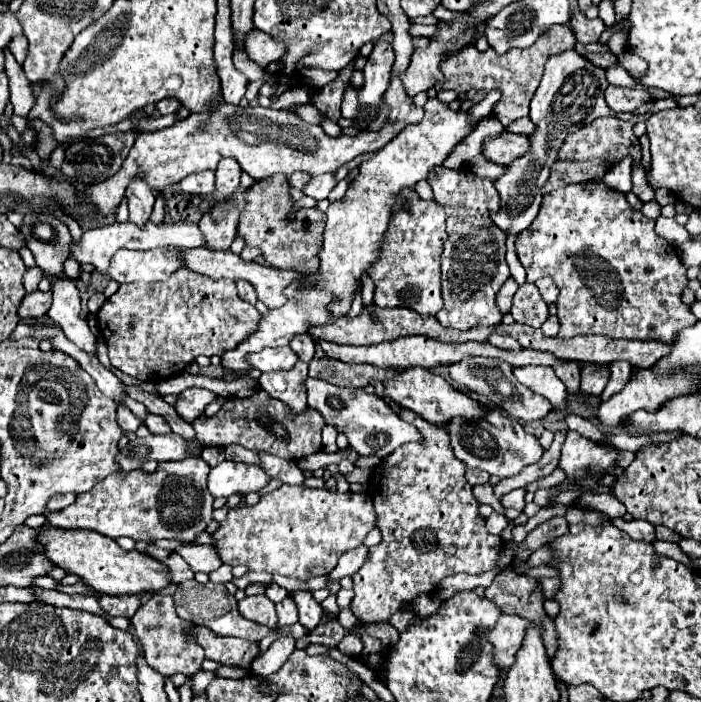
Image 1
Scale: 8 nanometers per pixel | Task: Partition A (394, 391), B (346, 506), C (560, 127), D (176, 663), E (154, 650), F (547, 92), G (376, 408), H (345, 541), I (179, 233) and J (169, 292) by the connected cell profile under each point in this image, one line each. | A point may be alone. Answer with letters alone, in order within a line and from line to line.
A
B H
C F
D E
G
I
J

